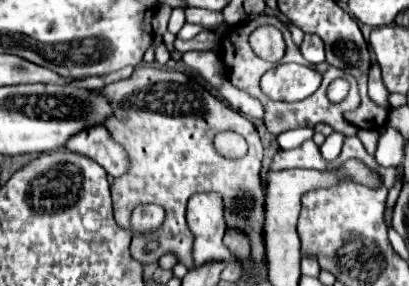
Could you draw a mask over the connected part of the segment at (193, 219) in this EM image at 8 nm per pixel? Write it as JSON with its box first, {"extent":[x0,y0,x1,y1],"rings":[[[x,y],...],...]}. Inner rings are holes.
{"extent":[188,193,232,266],"rings":[[[217,193],[194,195],[188,202],[188,226],[194,234],[196,266],[208,260],[228,260],[232,254],[224,244],[226,220],[224,200]]]}

